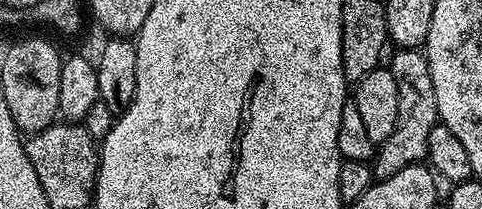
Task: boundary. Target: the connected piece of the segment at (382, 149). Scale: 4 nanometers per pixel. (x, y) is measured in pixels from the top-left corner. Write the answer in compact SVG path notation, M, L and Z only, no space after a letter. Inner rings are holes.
M421 48L393 50L394 58L388 61L392 79L396 79L396 91L400 91L400 111L396 111L396 127L392 127L392 135L377 146L376 156L372 161L375 178L396 175L409 165L417 165L426 161L428 151L428 135L432 135L432 127L439 124L436 107L436 91L432 87L432 71L428 71L428 59Z

